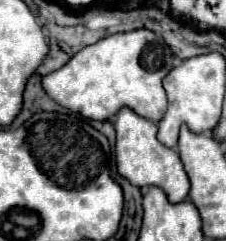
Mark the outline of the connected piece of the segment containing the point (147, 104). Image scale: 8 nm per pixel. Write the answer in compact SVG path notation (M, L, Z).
M132 30L132 32L112 34L98 40L96 44L84 46L60 70L54 70L48 76L44 76L42 88L54 102L72 112L82 114L88 120L112 120L122 106L128 106L138 116L150 122L158 122L166 112L166 92L162 88L162 78L170 72L170 68L172 68L172 52L162 40L162 36L154 34L152 30Z

